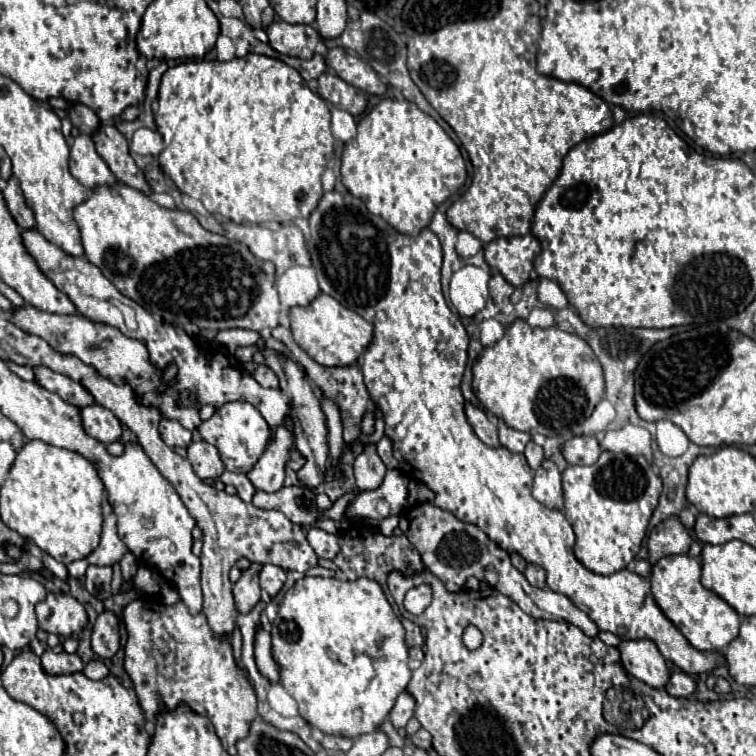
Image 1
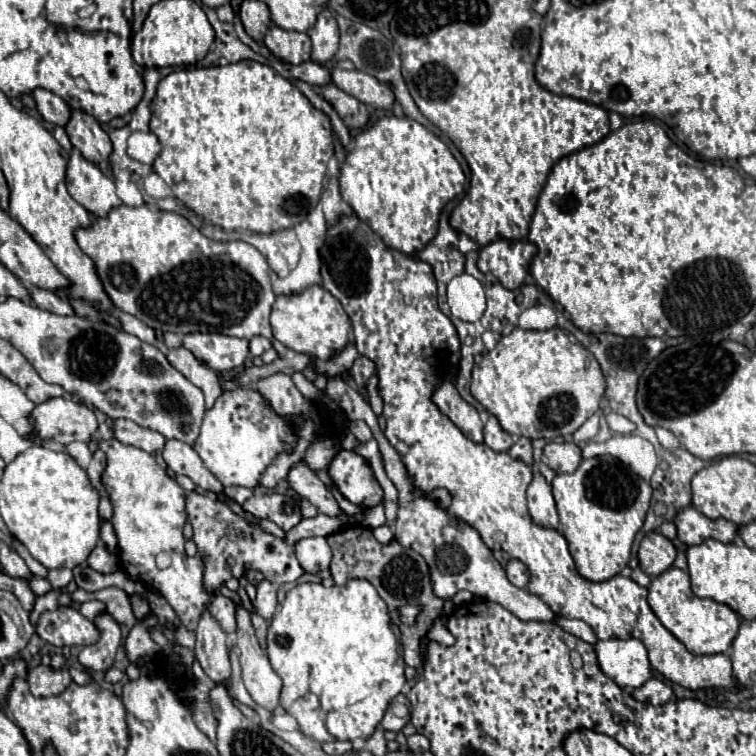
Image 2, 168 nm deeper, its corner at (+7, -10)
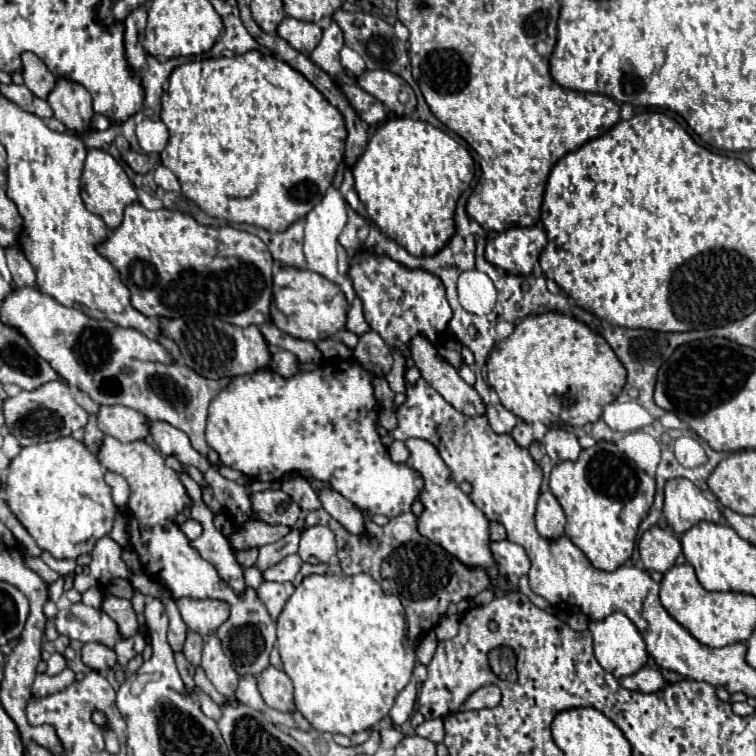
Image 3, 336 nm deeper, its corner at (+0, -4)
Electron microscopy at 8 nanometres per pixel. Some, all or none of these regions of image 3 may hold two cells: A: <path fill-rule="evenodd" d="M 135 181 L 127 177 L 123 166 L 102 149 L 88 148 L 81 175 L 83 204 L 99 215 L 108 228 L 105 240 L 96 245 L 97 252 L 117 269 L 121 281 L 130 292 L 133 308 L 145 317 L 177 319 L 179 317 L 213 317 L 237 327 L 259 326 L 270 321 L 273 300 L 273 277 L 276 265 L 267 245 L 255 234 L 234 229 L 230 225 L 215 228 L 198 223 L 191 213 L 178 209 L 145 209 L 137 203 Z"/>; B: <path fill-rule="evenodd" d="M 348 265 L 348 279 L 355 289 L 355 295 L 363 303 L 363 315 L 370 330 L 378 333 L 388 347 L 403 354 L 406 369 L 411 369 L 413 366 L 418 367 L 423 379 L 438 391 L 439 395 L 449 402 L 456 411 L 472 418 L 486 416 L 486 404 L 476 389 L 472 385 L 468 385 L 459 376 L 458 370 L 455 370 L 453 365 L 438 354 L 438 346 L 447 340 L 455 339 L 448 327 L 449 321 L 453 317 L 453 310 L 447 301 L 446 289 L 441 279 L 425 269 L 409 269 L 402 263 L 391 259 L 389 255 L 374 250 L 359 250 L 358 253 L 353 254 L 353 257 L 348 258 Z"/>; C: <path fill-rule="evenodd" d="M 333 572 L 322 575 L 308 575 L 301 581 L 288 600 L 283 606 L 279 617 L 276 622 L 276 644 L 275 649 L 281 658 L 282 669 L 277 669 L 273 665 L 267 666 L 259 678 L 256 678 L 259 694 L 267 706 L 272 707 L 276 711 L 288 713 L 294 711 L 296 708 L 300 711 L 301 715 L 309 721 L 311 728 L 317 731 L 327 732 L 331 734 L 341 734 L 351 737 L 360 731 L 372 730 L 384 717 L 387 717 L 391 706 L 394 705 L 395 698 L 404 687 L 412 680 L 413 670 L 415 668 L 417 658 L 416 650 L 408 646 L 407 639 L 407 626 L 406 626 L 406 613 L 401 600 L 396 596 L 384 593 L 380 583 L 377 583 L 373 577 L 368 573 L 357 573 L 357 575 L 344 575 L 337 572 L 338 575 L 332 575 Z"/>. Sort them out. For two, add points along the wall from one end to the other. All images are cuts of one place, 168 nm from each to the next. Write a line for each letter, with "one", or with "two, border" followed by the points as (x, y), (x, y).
A: two, border (136, 202), (132, 202), (123, 211), (122, 219), (118, 225), (108, 230)
B: two, border (436, 347), (424, 336), (417, 334), (408, 344), (410, 355), (415, 365)
C: two, border (282, 669), (292, 683), (292, 696), (295, 707)

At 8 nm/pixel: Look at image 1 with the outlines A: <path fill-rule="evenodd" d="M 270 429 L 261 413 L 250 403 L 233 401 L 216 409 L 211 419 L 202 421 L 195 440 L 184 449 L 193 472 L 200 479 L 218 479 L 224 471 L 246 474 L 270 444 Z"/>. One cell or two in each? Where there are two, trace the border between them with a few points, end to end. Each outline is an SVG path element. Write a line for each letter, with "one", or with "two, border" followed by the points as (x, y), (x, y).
A: two, border (197, 438), (206, 440), (214, 446), (226, 470)

